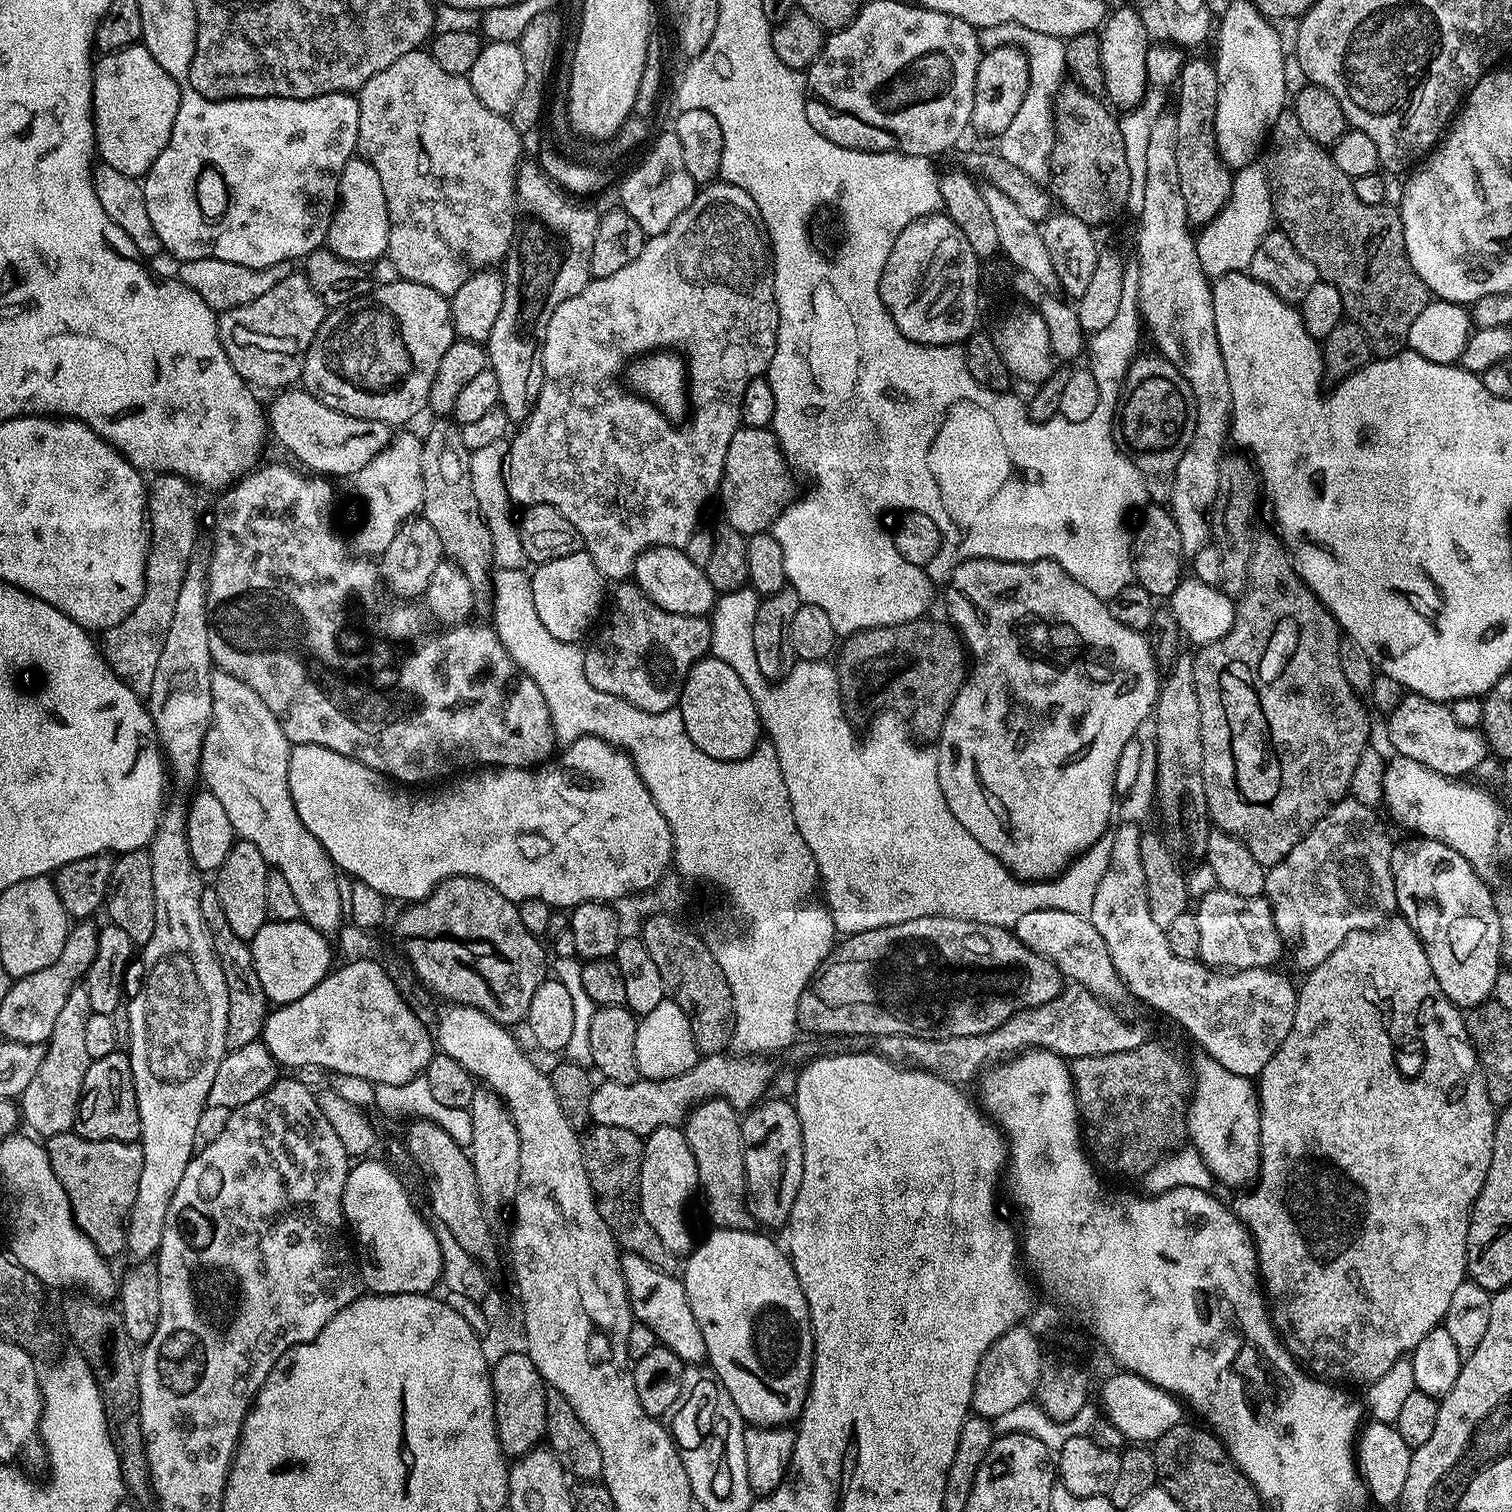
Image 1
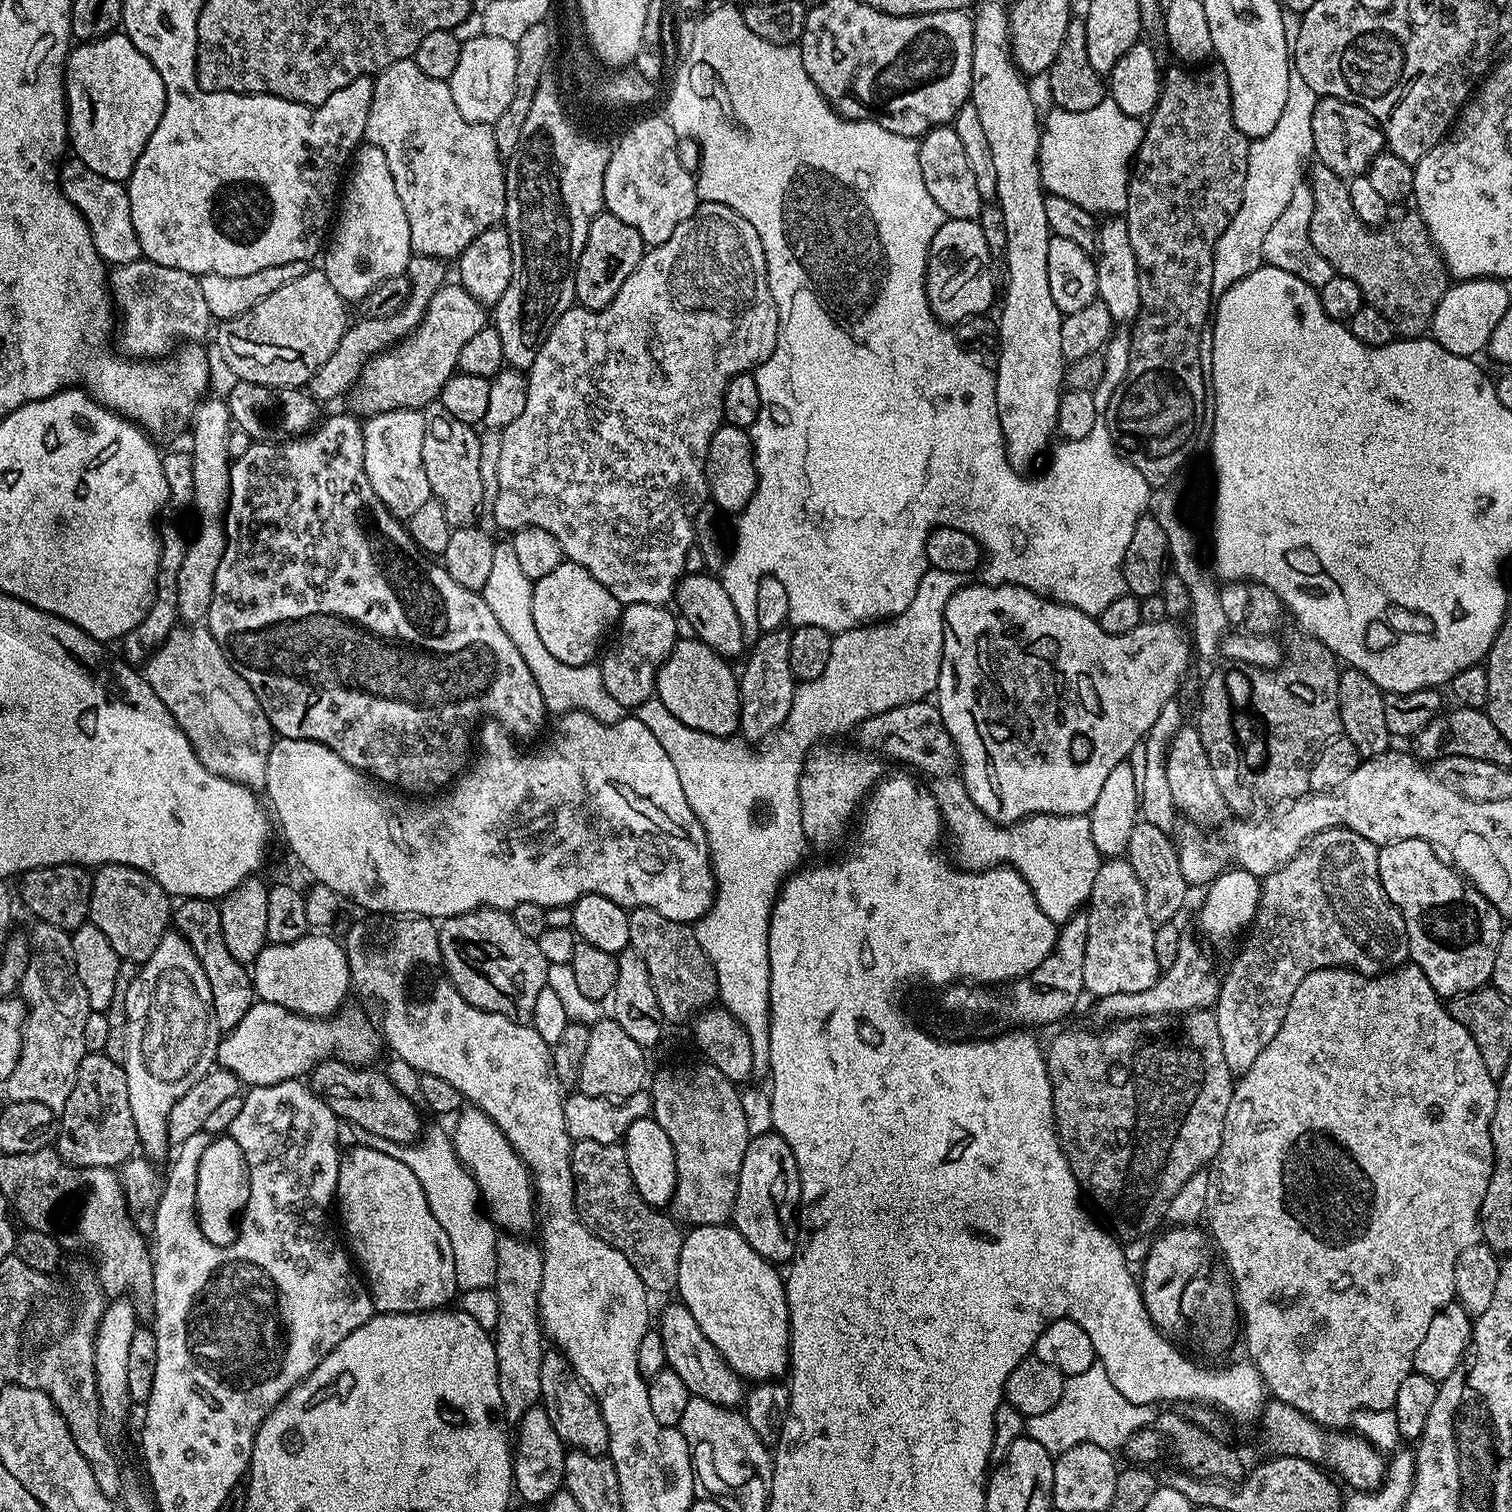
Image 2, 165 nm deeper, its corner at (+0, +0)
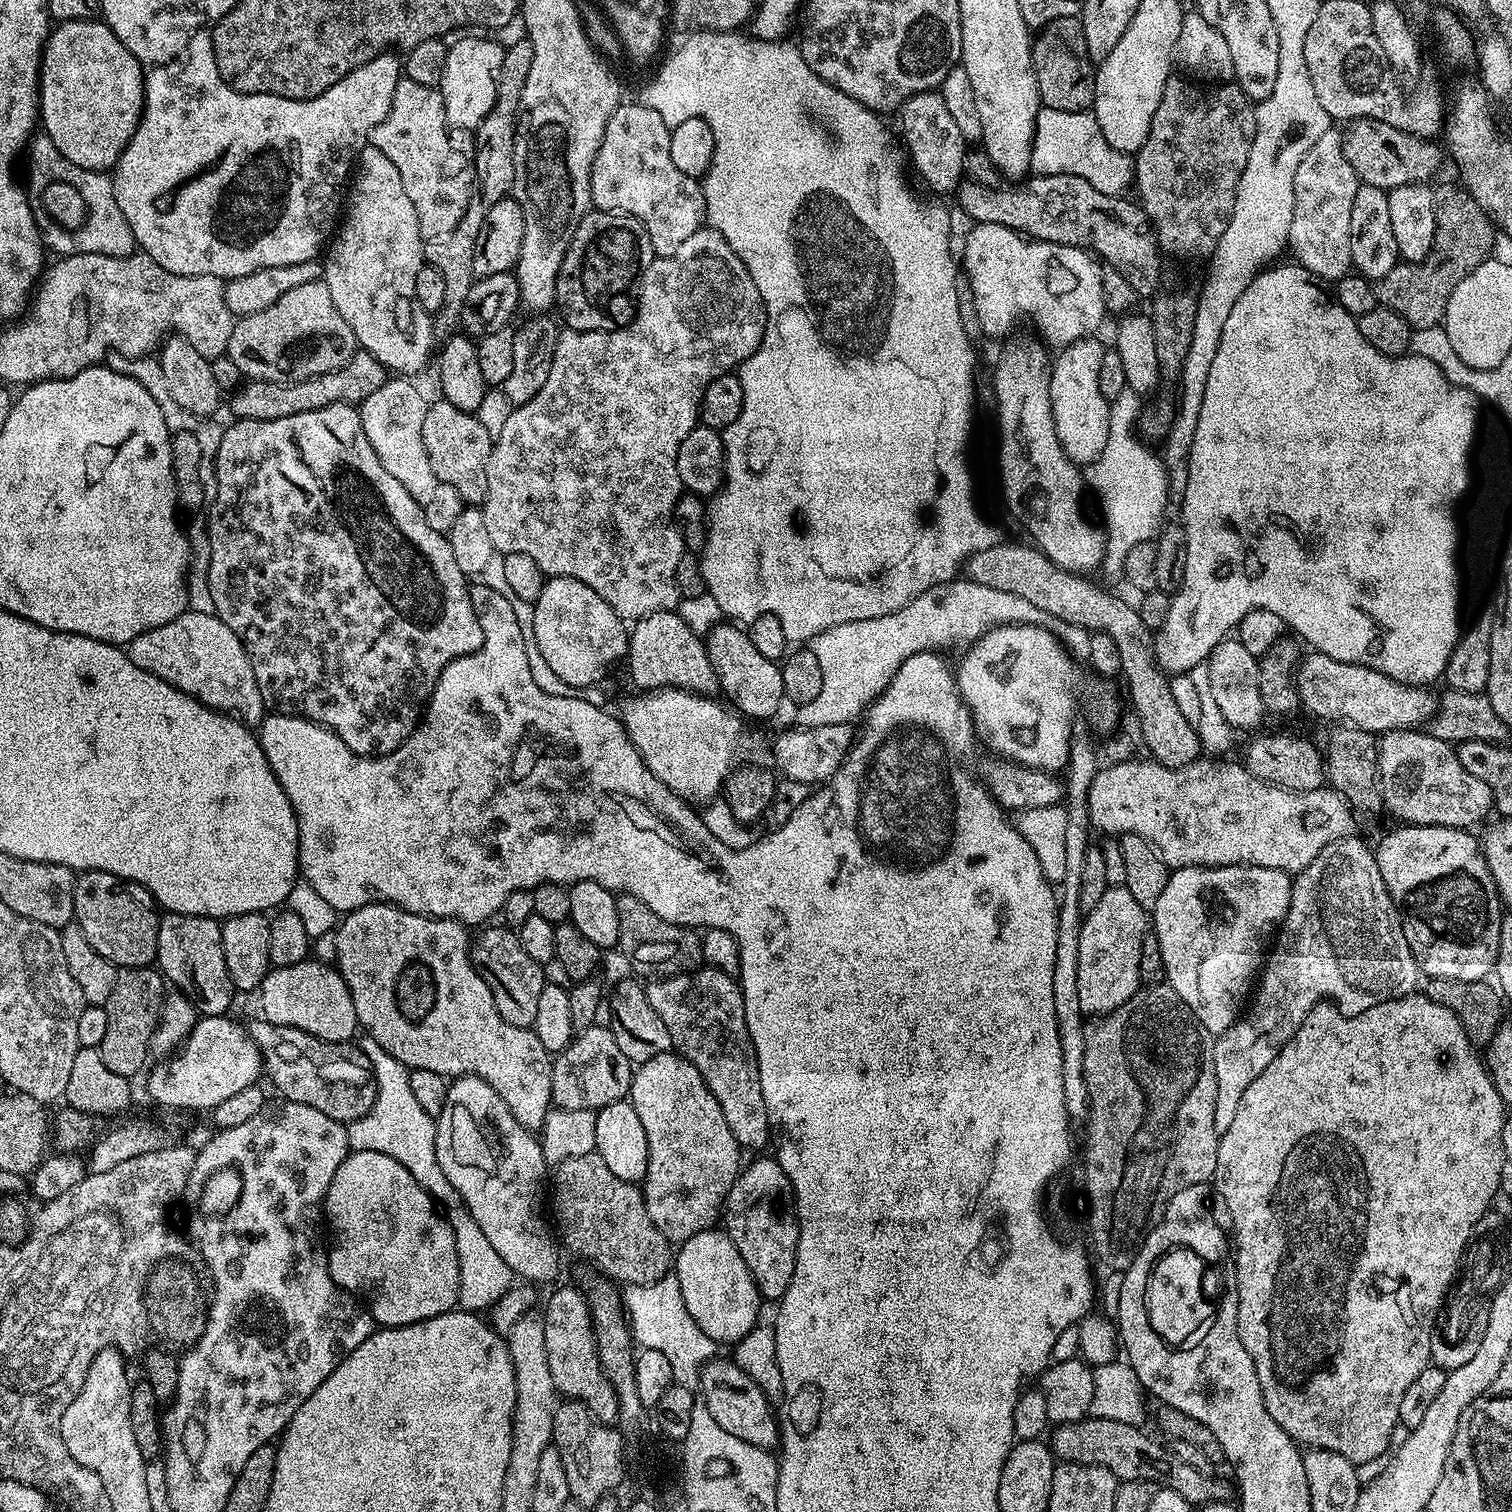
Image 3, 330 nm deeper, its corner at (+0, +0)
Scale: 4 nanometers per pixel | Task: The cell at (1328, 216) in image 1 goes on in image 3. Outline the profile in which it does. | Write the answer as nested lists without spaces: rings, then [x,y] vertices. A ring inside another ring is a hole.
[[[1459,183],[1444,184],[1435,189],[1436,229],[1432,252],[1422,262],[1405,264],[1398,262],[1390,274],[1375,281],[1376,302],[1379,307],[1402,314],[1414,330],[1437,327],[1444,319],[1446,302],[1454,294],[1454,286],[1466,278],[1481,262],[1493,255],[1492,243],[1498,237],[1498,229],[1478,206],[1478,202]]]

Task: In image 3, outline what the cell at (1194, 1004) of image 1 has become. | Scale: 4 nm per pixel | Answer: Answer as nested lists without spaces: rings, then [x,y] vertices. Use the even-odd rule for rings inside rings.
[[[1108,887],[1106,894],[1083,917],[1078,938],[1078,997],[1081,1010],[1092,1018],[1119,1010],[1140,991],[1138,954],[1142,954],[1142,938],[1150,930],[1149,913],[1138,906],[1134,894],[1126,887]]]

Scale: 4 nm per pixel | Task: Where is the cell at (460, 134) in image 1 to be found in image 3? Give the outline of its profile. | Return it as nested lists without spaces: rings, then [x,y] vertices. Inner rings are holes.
[[[401,78],[398,86],[394,86],[394,102],[390,102],[390,114],[386,114],[384,121],[374,126],[370,144],[382,150],[382,154],[386,154],[386,158],[398,166],[398,178],[402,178],[402,186],[414,206],[414,214],[418,214],[420,234],[425,240],[450,234],[450,230],[462,222],[462,214],[466,214],[466,206],[474,191],[476,141],[469,129],[453,128],[446,118],[446,106],[439,87],[422,86],[422,82]]]

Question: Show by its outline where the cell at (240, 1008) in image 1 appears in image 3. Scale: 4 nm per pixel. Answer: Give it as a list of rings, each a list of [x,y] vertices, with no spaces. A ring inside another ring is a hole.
[[[164,912],[158,926],[155,963],[165,981],[187,996],[200,1016],[223,1016],[229,1011],[234,989],[222,950],[221,921],[209,916]]]

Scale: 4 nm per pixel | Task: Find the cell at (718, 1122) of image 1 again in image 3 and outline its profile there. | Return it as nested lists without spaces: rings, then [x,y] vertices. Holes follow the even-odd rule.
[[[675,1050],[650,1058],[633,1071],[630,1103],[646,1129],[648,1161],[642,1181],[646,1214],[650,1214],[650,1220],[658,1230],[662,1230],[668,1241],[679,1246],[721,1219],[724,1202],[740,1175],[742,1149],[734,1134],[730,1134],[722,1106],[718,1106],[718,1100],[710,1094],[702,1074],[698,1074],[695,1066]]]

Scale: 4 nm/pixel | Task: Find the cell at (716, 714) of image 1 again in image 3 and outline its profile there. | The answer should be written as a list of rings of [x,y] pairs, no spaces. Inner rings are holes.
[[[679,611],[671,612],[652,612],[649,616],[642,616],[639,620],[631,625],[630,635],[628,638],[628,650],[626,653],[626,665],[628,664],[628,676],[637,684],[640,690],[659,690],[662,688],[684,688],[688,692],[699,692],[701,694],[712,694],[717,691],[718,681],[714,674],[714,666],[710,666],[710,658],[706,654],[706,646],[704,640],[698,634],[694,634],[694,630],[690,630],[690,626],[686,626],[686,622],[682,622]]]

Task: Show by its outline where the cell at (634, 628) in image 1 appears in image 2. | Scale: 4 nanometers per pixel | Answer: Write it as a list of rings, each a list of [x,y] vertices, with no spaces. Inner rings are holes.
[[[658,604],[623,605],[611,637],[612,645],[609,648],[607,645],[599,657],[600,673],[602,682],[606,682],[606,690],[610,690],[614,702],[618,702],[626,710],[639,709],[641,704],[653,699],[658,670],[674,650],[678,639],[678,620],[668,610]]]

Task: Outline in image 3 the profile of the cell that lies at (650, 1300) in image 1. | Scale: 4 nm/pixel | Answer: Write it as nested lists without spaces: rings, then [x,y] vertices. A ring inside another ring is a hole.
[[[713,1358],[700,1369],[699,1395],[706,1410],[710,1410],[714,1422],[734,1434],[734,1438],[742,1438],[742,1442],[750,1442],[750,1446],[758,1446],[769,1450],[780,1443],[780,1426],[773,1405],[762,1394],[762,1390],[747,1374],[732,1363],[731,1359]]]

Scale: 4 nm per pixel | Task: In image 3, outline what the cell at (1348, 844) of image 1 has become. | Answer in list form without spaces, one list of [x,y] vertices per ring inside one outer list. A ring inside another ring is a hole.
[[[1353,834],[1330,842],[1330,846],[1322,849],[1318,858],[1306,866],[1306,870],[1295,873],[1288,912],[1275,933],[1254,995],[1236,1024],[1215,1037],[1212,1045],[1216,1079],[1214,1126],[1219,1133],[1226,1131],[1230,1122],[1234,1122],[1238,1102],[1242,1102],[1242,1094],[1246,1094],[1250,1082],[1254,1082],[1254,1078],[1258,1078],[1258,1074],[1262,1074],[1262,1070],[1274,1062],[1282,1046],[1286,1046],[1286,1042],[1316,1004],[1331,1002],[1345,1016],[1358,1016],[1370,1010],[1370,1006],[1411,996],[1417,991],[1416,959],[1406,942],[1400,909],[1390,898],[1386,882],[1382,882],[1375,851],[1371,847],[1367,848],[1358,837]]]

